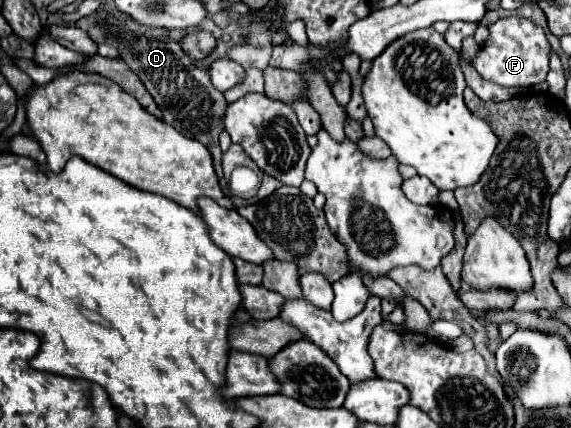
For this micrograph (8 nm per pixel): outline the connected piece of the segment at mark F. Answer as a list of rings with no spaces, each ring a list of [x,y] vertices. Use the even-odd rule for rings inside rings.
[[[522,17],[498,19],[490,25],[490,39],[474,59],[474,69],[482,79],[502,87],[532,87],[546,79],[550,63],[550,43],[544,29]]]

